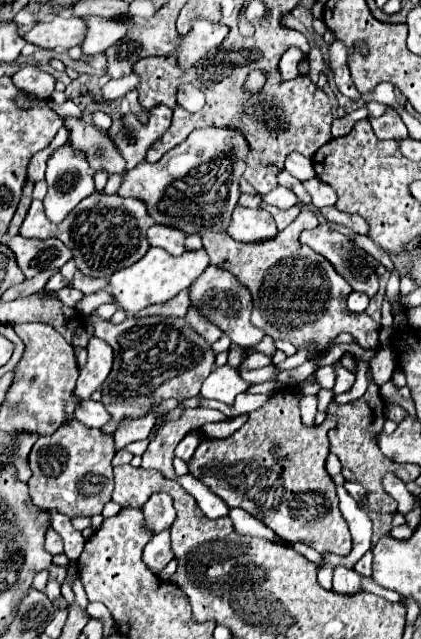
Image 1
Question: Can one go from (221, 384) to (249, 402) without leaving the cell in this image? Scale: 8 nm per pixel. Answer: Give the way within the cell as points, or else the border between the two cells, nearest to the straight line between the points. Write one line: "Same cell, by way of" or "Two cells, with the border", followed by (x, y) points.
Two cells, with the border (199, 396), (221, 401), (231, 406), (234, 405), (235, 399), (239, 394), (246, 392)

